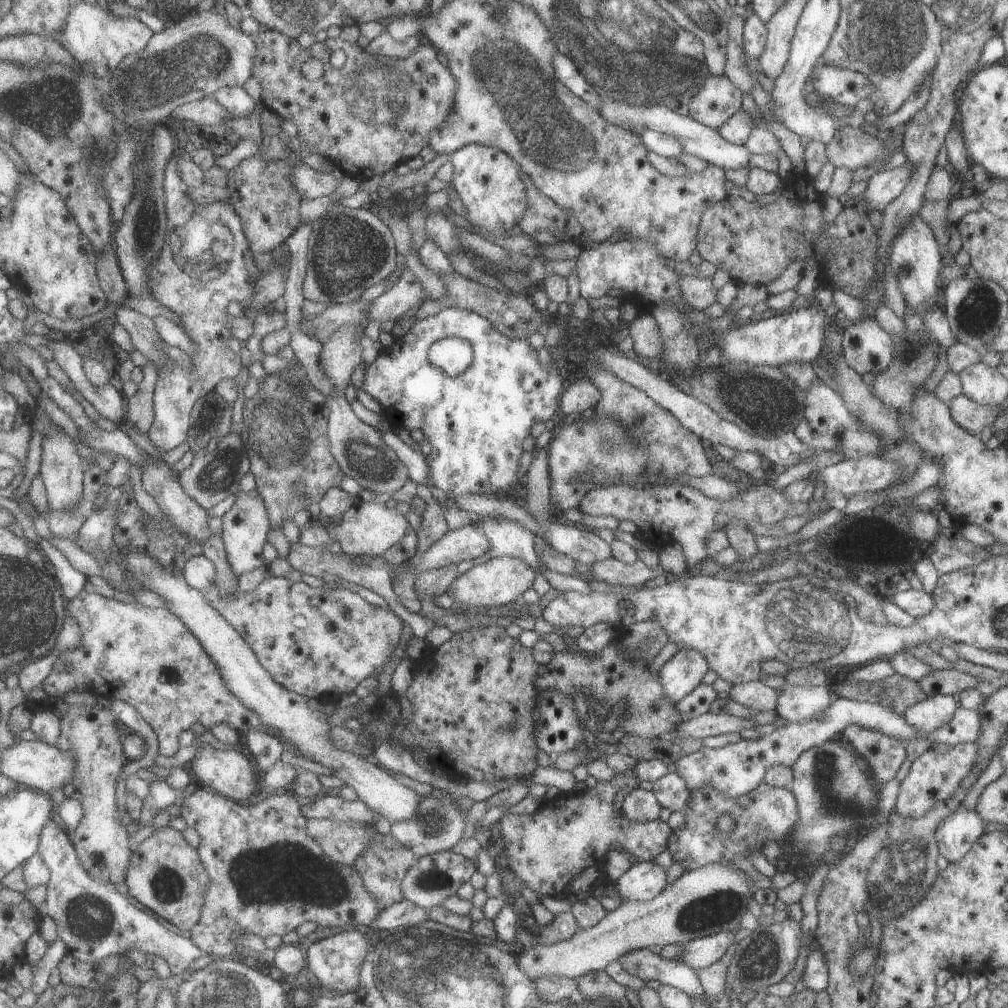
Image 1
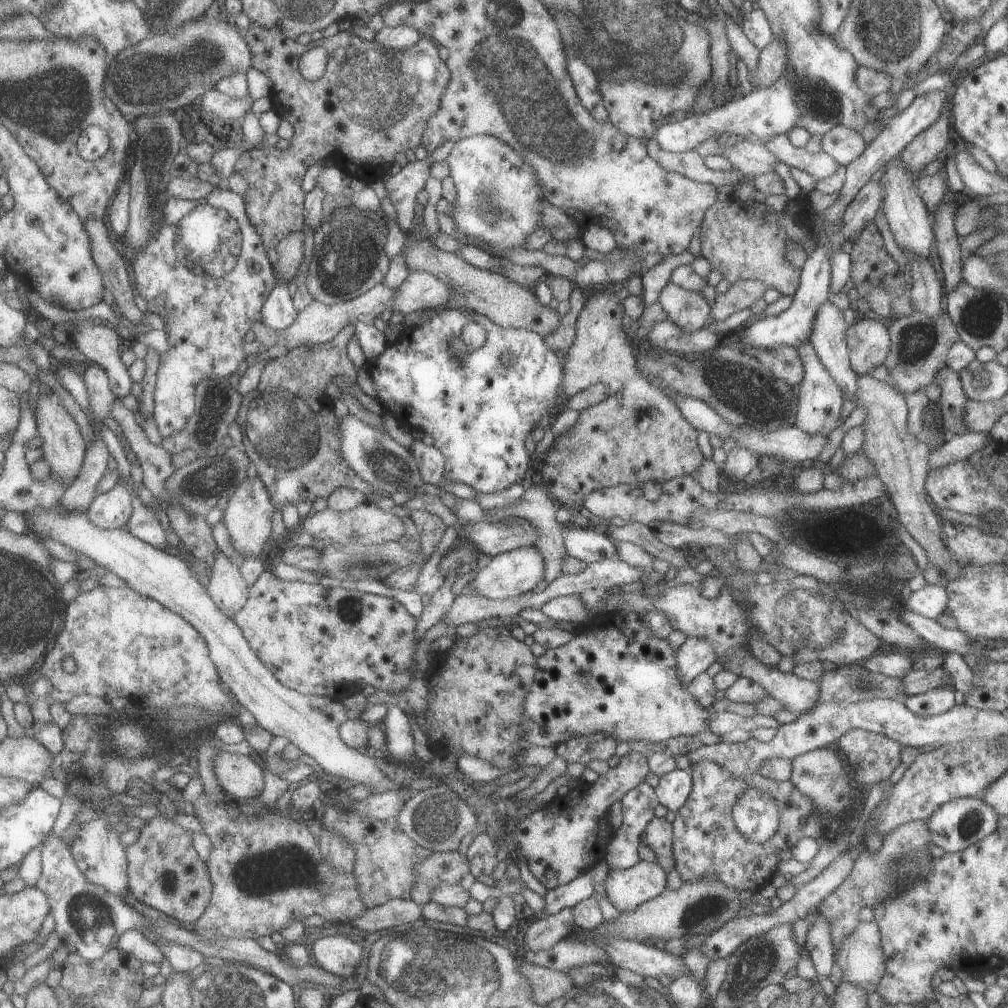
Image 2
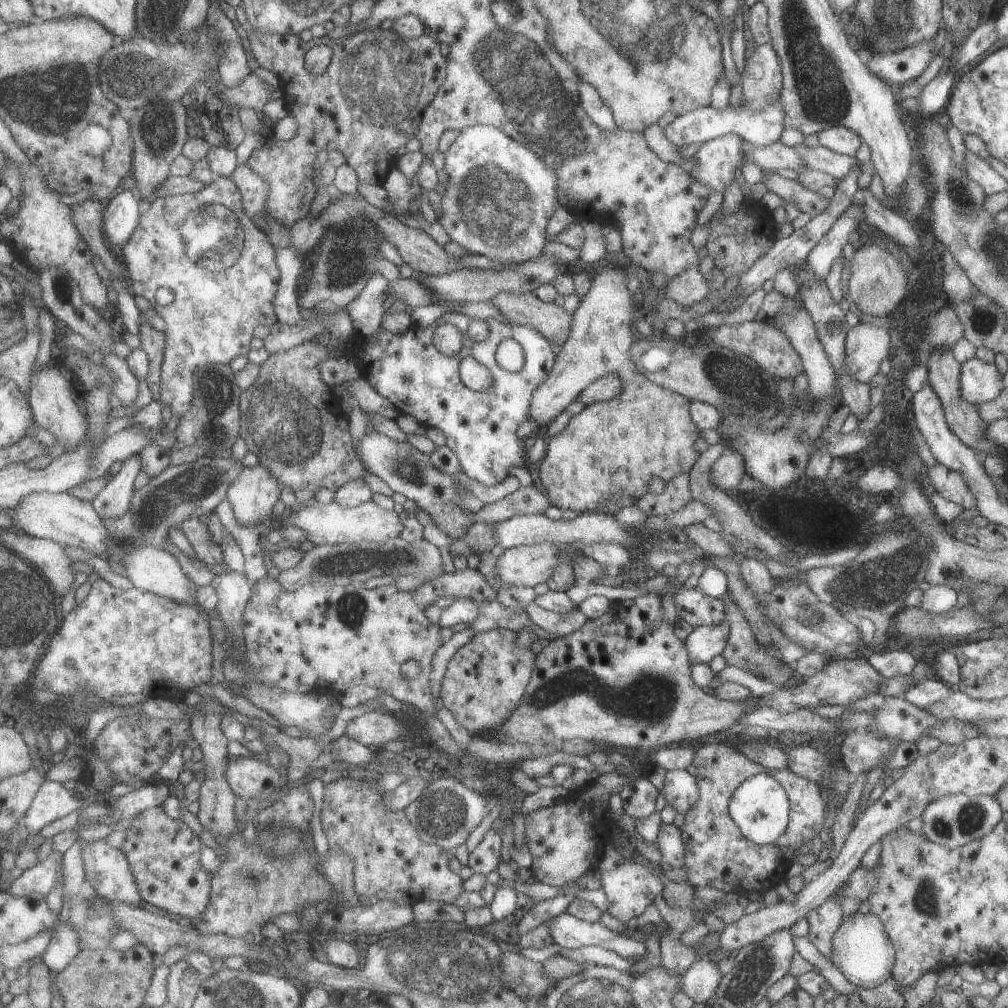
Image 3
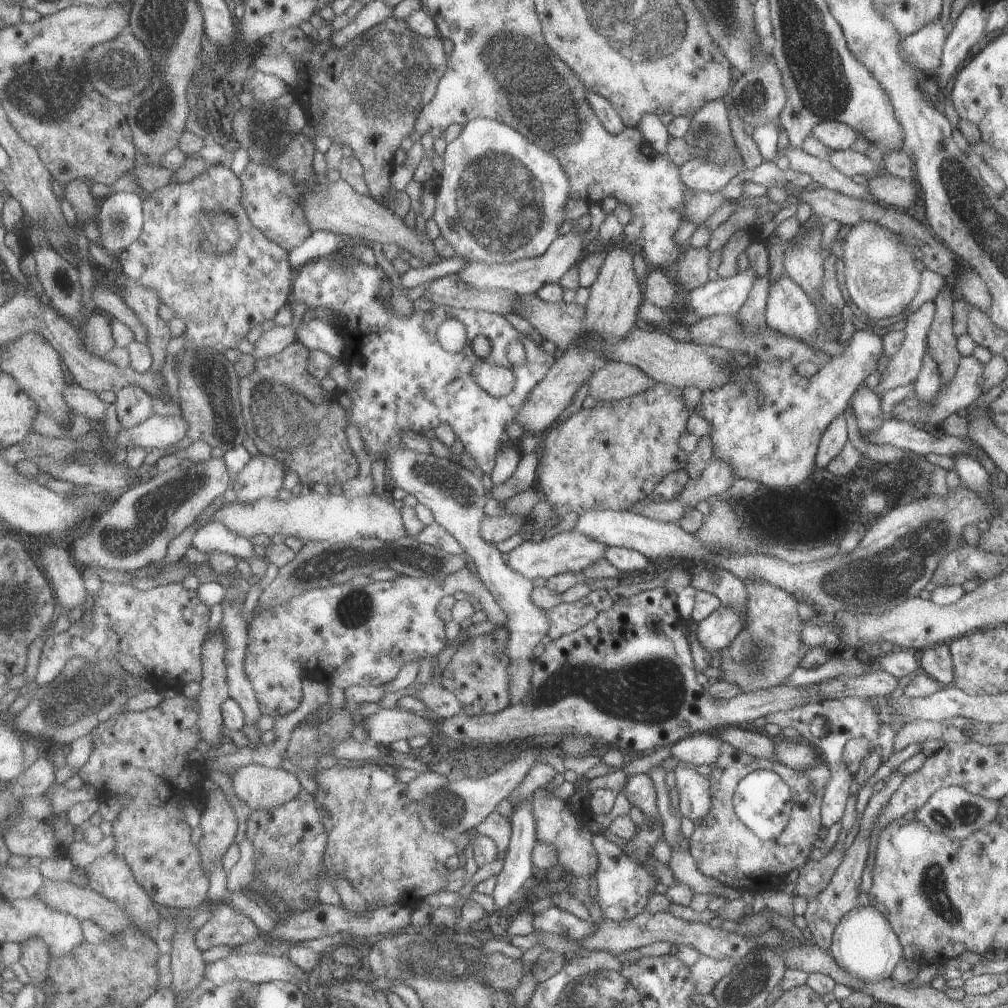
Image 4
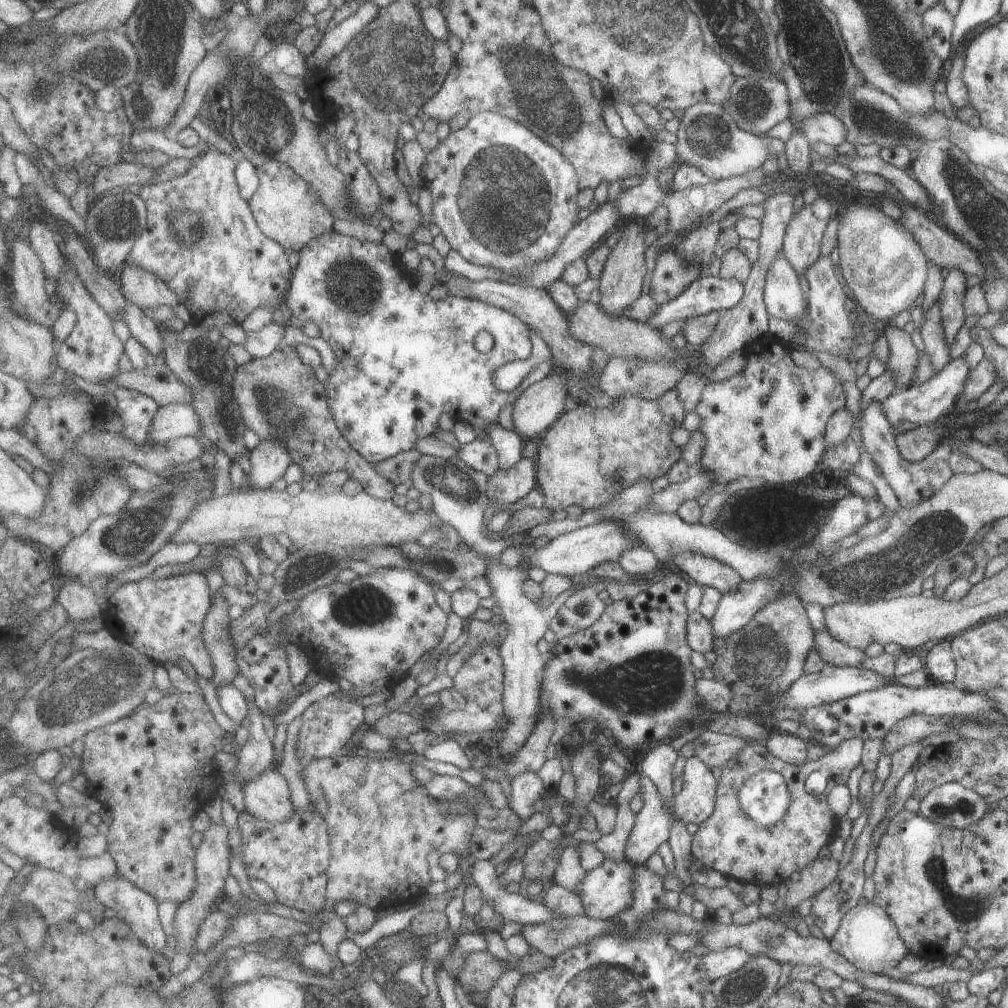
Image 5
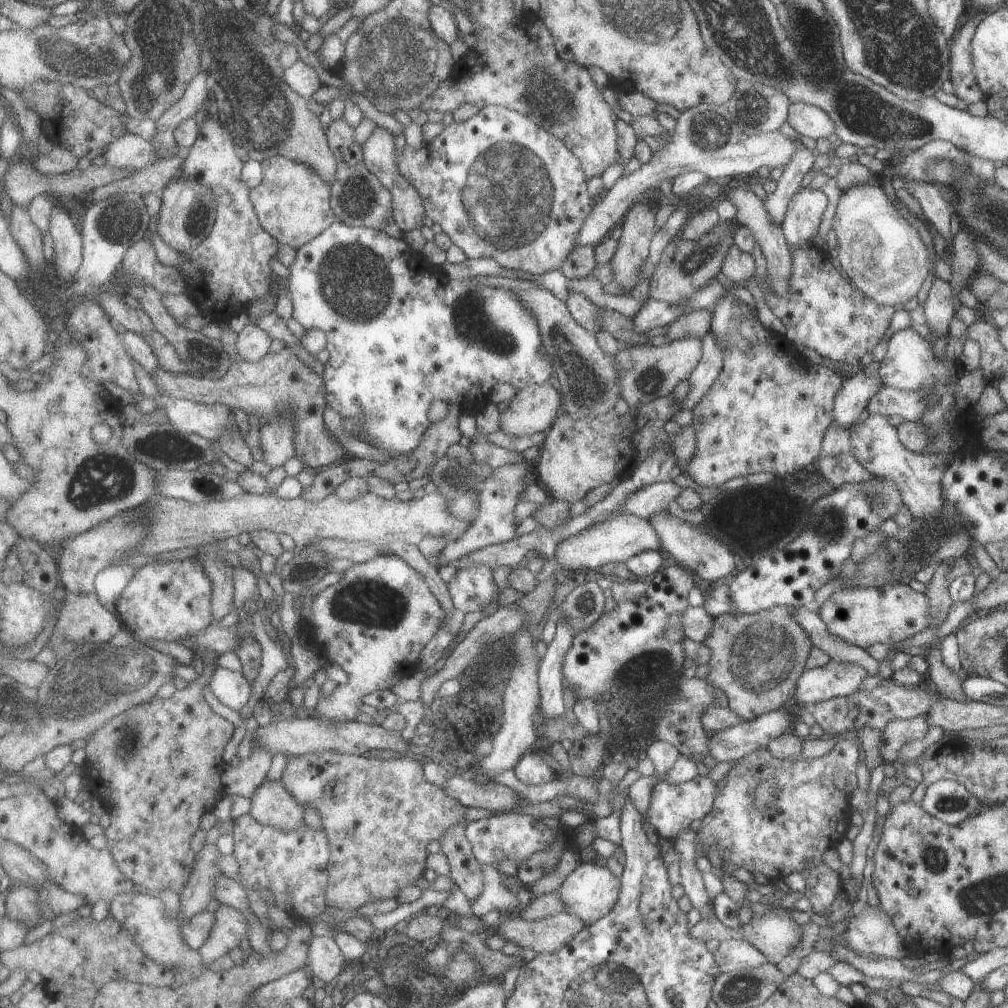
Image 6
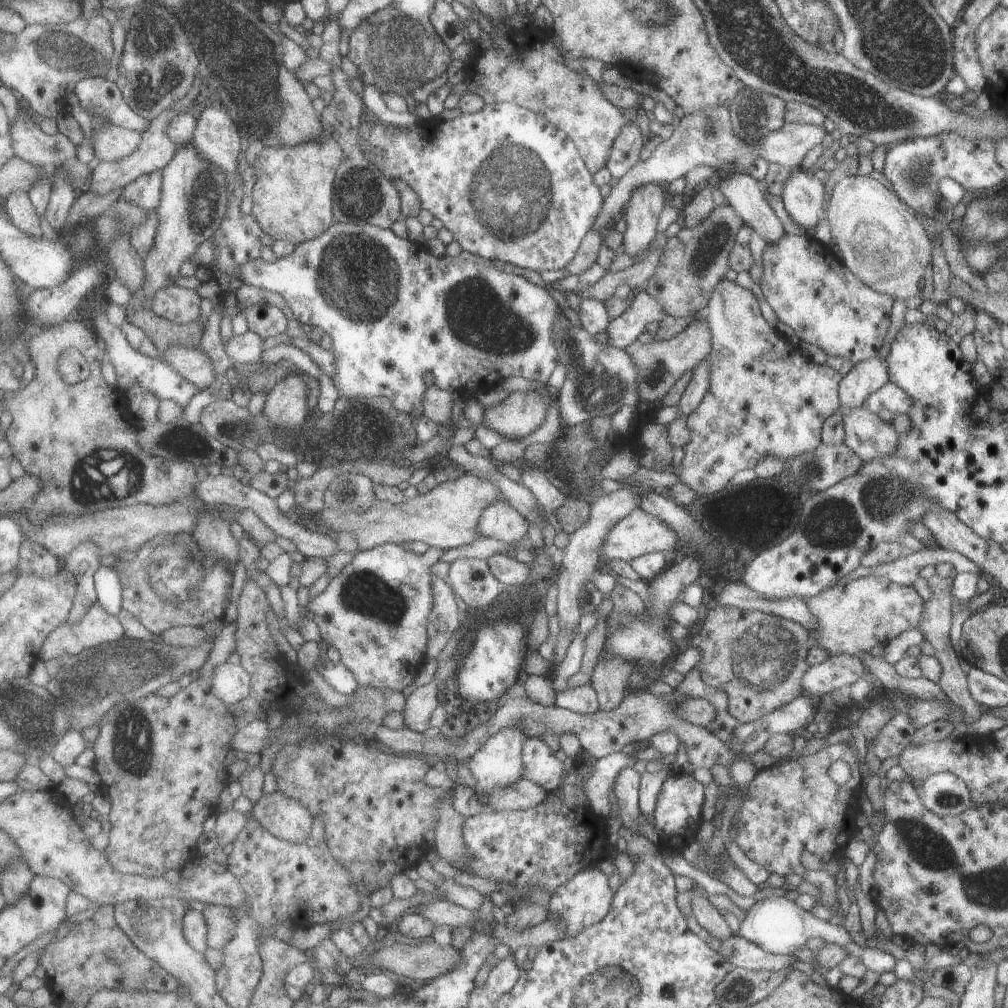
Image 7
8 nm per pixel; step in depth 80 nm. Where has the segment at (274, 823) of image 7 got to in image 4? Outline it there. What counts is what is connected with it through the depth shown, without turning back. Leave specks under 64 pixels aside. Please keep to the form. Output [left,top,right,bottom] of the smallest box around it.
[232,763,303,810]

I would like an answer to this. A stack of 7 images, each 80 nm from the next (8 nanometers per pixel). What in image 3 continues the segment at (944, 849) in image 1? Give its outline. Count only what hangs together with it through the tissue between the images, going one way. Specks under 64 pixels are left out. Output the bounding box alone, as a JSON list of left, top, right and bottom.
[921,794,1002,850]

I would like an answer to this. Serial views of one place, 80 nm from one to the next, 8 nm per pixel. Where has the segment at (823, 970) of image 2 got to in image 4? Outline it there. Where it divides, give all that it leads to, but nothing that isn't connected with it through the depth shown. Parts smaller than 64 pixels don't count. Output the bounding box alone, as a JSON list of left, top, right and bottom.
[804,771,904,950]

